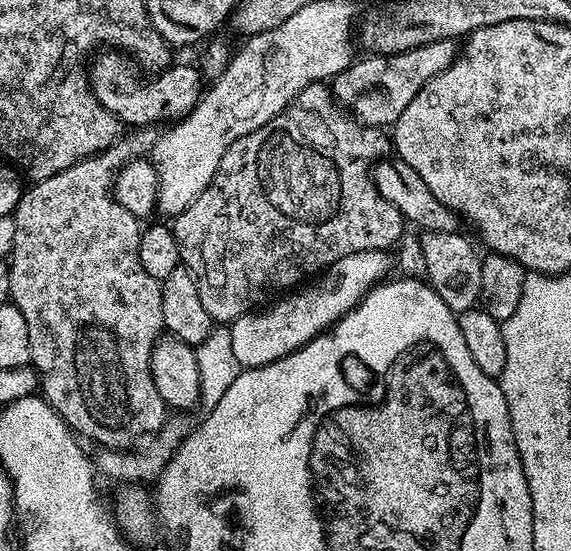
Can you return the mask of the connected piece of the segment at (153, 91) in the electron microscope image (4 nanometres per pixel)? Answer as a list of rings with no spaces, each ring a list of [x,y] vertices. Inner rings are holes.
[[[100,51],[91,58],[87,66],[88,84],[101,107],[110,111],[118,122],[125,121],[128,127],[156,127],[159,121],[175,123],[188,116],[200,102],[202,74],[195,64],[179,65],[163,69],[161,73],[149,76],[148,81],[136,81],[132,74],[134,63],[129,56],[117,56],[112,51]],[[116,57],[120,57],[116,61]]]

